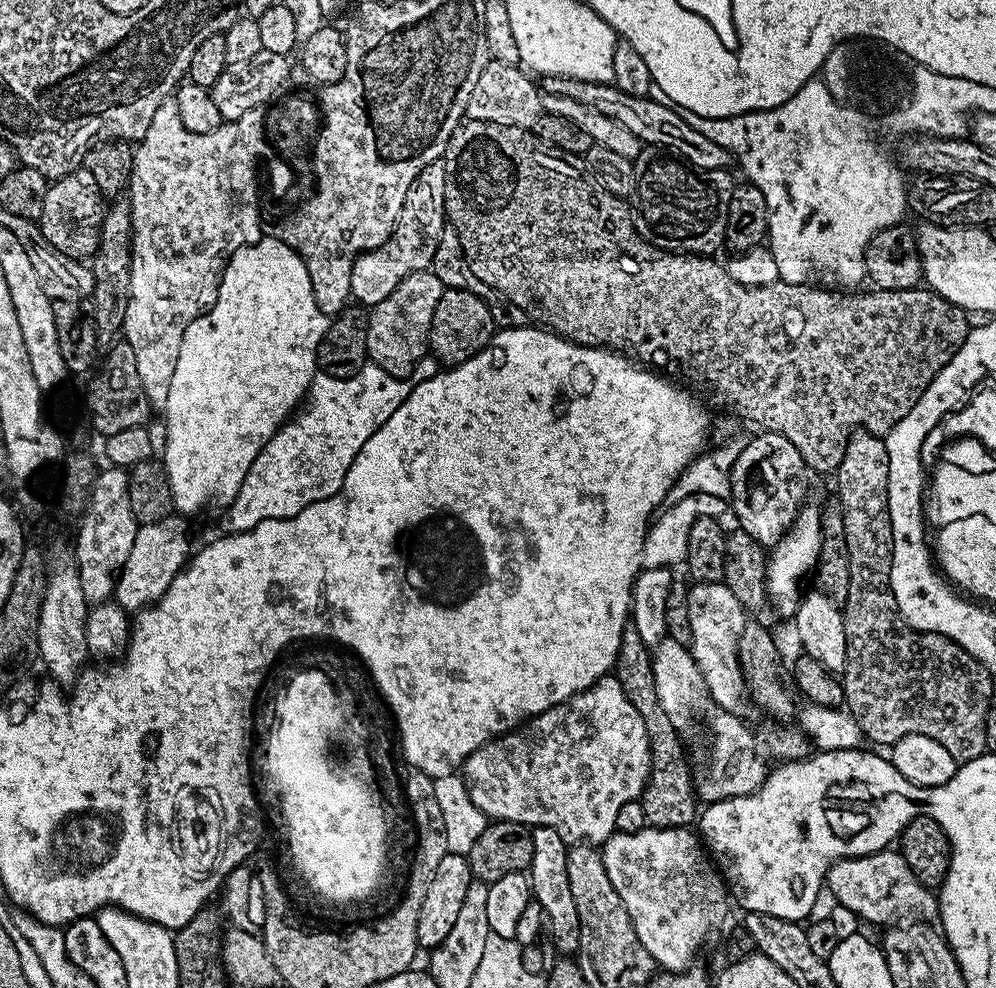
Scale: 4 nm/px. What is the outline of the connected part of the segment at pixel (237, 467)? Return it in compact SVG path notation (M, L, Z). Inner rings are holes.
M264 238L258 244L247 244L229 258L220 275L216 301L207 312L194 318L182 334L170 398L162 410L168 431L162 467L170 482L173 509L179 515L192 518L211 500L217 500L220 506L232 503L262 446L270 442L280 425L307 397L312 378L318 372L316 351L328 322L329 317L314 298L310 274L302 258L280 239Z

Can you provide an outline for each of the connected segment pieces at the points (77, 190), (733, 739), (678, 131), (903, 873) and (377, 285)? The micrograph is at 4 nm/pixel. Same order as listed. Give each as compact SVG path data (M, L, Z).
M81 166L60 180L49 183L46 202L42 202L42 214L38 221L40 232L45 236L49 247L61 256L79 262L91 258L100 241L105 207L105 201L98 190L98 182L94 182L94 174L90 174L88 168Z
M714 711L708 720L712 731L712 749L708 752L708 765L697 771L694 787L701 801L725 800L735 796L745 796L762 787L766 779L766 767L760 752L756 749L756 736L747 728L745 721L733 713Z
M549 76L543 83L543 91L549 96L569 96L576 102L598 110L598 114L606 114L606 118L614 118L614 122L622 122L622 126L626 126L626 130L630 130L630 134L634 134L634 138L638 138L641 145L657 144L660 148L673 148L677 157L702 170L727 169L728 163L733 163L732 153L718 146L718 142L706 138L706 134L694 130L694 126L690 126L690 122L686 122L683 115L663 99L652 100L651 95L631 96L616 88L613 83L591 84L583 79L566 80L562 76Z
M888 848L883 852L871 852L865 856L851 856L845 860L835 860L828 867L826 888L832 891L835 903L841 908L850 910L861 921L868 924L884 924L890 926L900 921L921 920L924 922L935 921L939 917L939 897L928 889L911 874L898 850Z
M443 159L430 162L418 174L420 182L420 200L412 200L409 204L406 200L396 219L396 230L381 248L375 248L373 252L364 252L356 257L354 266L350 270L351 299L360 306L371 306L382 302L394 286L402 278L409 276L411 272L422 272L431 269L434 250L438 250L438 238L446 226L444 214L444 183L446 182L446 170Z

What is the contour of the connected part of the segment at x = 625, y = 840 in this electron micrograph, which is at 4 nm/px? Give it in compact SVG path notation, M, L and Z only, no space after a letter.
M646 826L637 832L613 832L599 853L610 883L630 914L638 942L650 950L664 972L691 969L696 951L707 942L712 927L727 914L730 905L726 881L710 867L701 837L688 826Z

